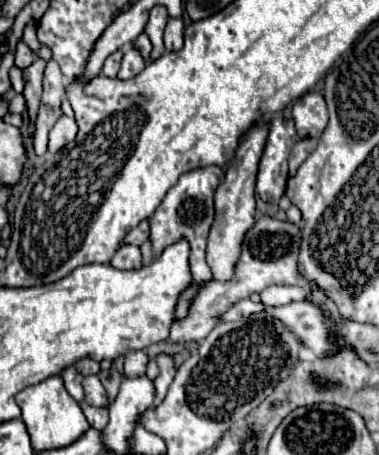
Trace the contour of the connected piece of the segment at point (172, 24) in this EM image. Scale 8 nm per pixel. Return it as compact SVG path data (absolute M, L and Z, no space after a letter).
M170 18L164 30L164 52L180 50L184 44L184 22Z

